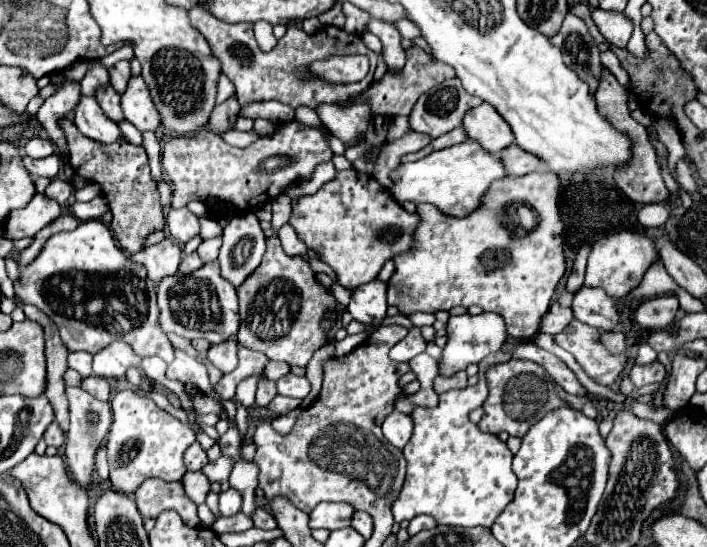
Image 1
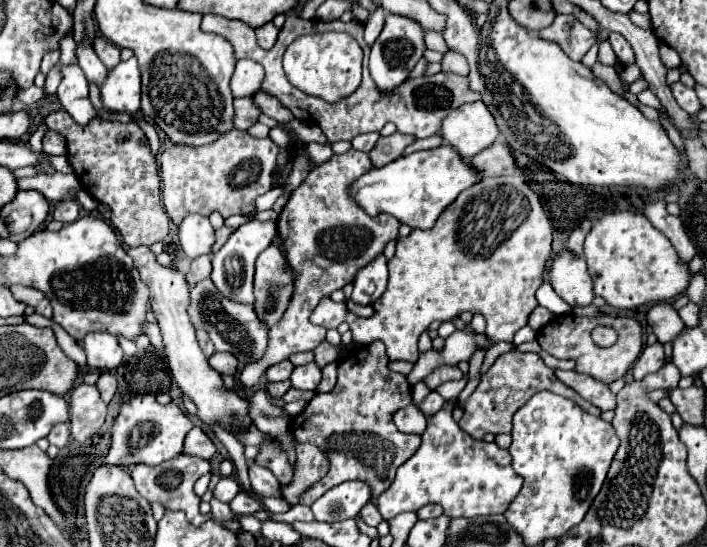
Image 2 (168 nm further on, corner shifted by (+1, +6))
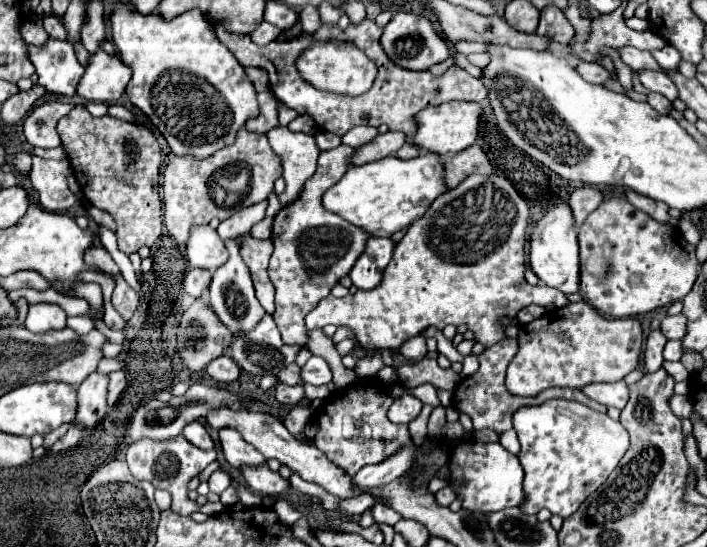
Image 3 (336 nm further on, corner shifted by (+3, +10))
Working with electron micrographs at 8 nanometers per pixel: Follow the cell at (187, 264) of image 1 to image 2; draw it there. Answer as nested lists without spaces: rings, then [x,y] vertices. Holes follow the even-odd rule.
[[[198,256],[196,260],[192,260],[190,270],[186,274],[186,282],[188,284],[196,284],[204,278],[208,278],[212,272],[212,264],[210,264],[210,256]]]

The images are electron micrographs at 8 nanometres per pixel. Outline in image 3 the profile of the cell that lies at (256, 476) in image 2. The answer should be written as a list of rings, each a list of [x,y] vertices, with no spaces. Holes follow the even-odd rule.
[[[222,428],[218,434],[220,434],[222,452],[232,468],[266,462],[266,458],[252,444],[246,444],[246,440],[242,440],[242,436],[238,436],[238,432],[234,432],[232,428]]]

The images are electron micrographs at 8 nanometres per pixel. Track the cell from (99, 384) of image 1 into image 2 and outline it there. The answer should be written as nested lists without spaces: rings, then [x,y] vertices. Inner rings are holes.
[[[102,372],[100,378],[98,378],[98,382],[96,382],[96,388],[100,390],[102,400],[108,404],[108,402],[112,400],[114,392],[116,392],[116,378],[114,378],[114,374],[110,374],[110,372]]]

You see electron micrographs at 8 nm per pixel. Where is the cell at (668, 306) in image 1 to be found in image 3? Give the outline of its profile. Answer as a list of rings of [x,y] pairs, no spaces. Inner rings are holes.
[[[684,314],[666,316],[662,320],[660,330],[668,340],[682,340],[682,336],[686,336],[686,316]]]

